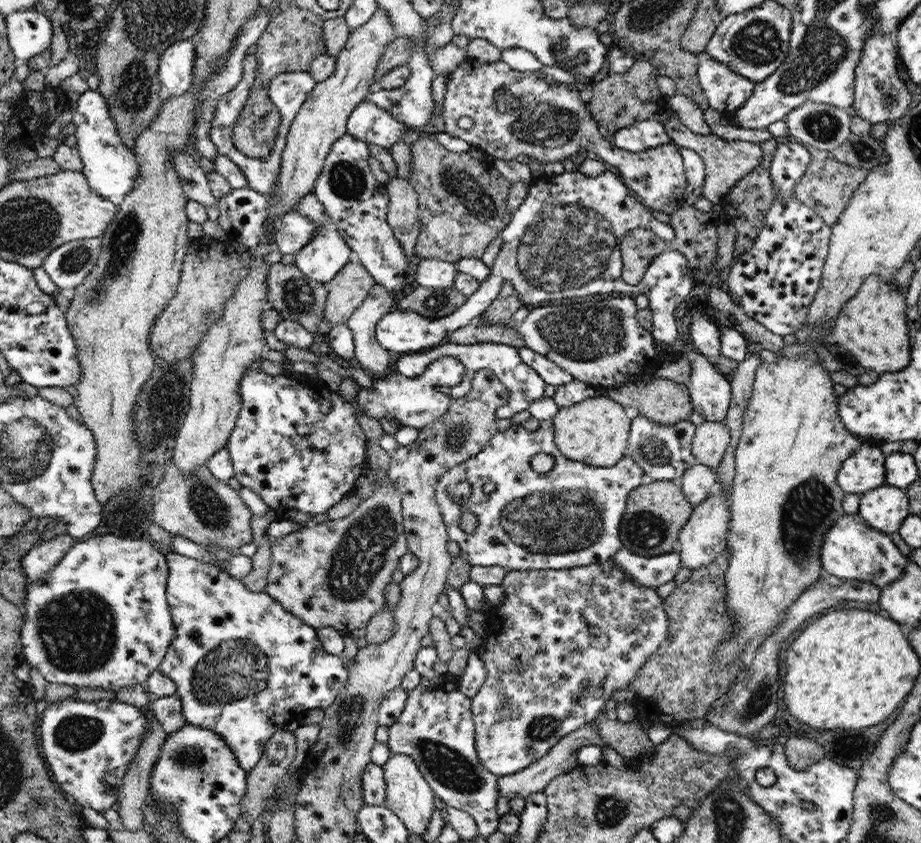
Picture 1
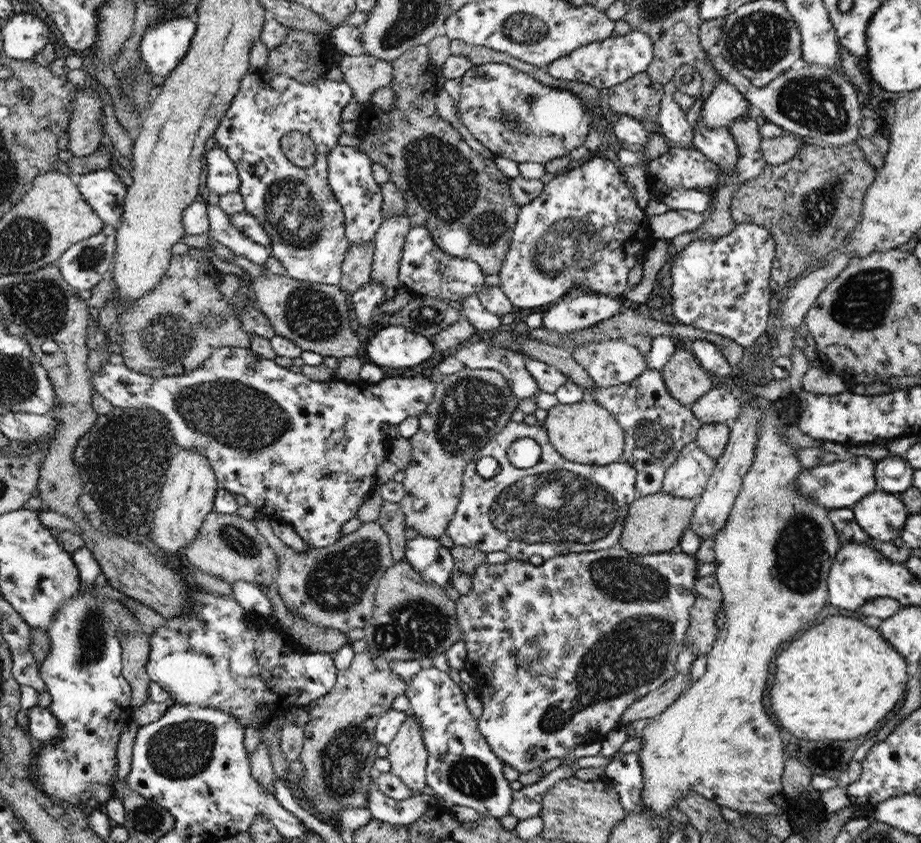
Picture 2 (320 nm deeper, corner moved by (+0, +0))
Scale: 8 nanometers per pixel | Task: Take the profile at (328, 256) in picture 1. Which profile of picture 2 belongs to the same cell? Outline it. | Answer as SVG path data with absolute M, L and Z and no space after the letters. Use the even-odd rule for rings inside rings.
M258 69L244 76L238 94L214 134L212 144L229 153L239 169L239 193L245 204L245 212L251 213L269 233L271 256L286 268L286 274L294 280L328 285L338 285L340 282L340 264L343 264L350 241L345 235L342 205L328 184L327 156L339 145L338 137L342 133L340 113L353 99L354 90L344 81L323 78L303 84L283 73ZM290 131L306 133L315 142L317 159L312 166L300 168L285 156L282 138Z

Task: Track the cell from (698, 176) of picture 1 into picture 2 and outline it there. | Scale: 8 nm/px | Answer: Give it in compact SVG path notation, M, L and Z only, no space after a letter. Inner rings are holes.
M666 85L665 88L665 95L661 100L660 112L657 118L660 131L672 145L692 147L693 127L688 123L687 111L683 111L674 100L674 87Z

